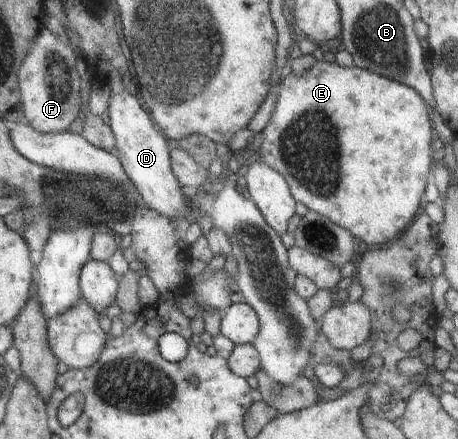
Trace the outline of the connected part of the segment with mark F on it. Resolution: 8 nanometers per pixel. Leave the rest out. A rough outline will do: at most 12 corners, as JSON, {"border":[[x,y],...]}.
{"border":[[50,24],[19,73],[25,117],[66,132],[80,117],[78,53]]}

